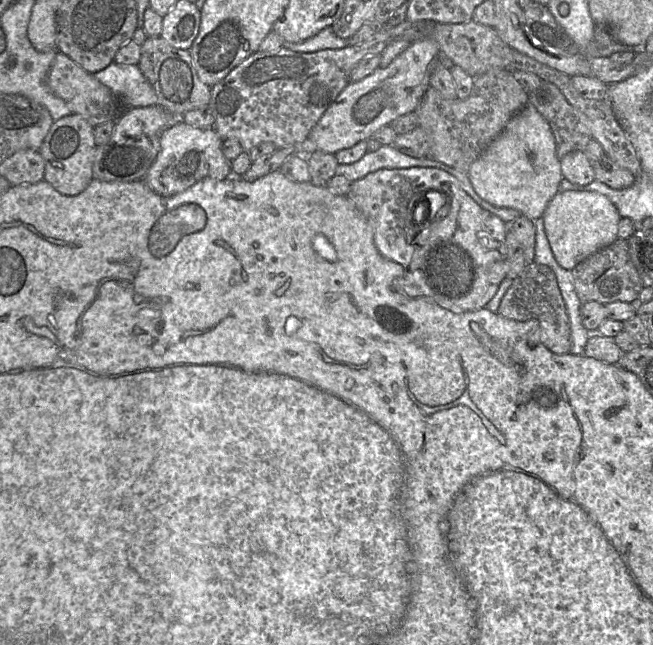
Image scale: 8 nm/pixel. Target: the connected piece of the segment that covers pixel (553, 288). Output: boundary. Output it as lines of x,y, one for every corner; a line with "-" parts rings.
536,262
527,264
522,272
513,279
511,286
500,302
497,312
505,318
520,322
537,320
539,322
538,344
544,345
555,354
570,353
570,320
555,273
550,267

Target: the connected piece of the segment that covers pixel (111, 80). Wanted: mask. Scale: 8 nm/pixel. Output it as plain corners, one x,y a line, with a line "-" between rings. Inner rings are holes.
112,62
105,69
93,74
106,85
118,100
123,109
145,107
158,104
155,90
146,80
137,65
126,65

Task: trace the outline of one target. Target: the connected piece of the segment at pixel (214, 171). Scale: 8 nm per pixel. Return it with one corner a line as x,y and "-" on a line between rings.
178,121
161,133
160,151
143,180
155,193
169,197
206,177
216,180
232,177
231,162
223,154
222,143
214,129
202,130

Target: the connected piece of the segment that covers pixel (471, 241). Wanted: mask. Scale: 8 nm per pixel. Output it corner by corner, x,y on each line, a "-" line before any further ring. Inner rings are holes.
431,167
384,168
351,182
347,197
371,225
374,242
380,254
404,268
403,276
394,281
393,290
409,298
430,299
454,313
464,313
484,308
506,278
508,264
505,238
510,224
479,206
448,172
-
434,190
447,198
445,207
436,219
430,215
413,215
411,205
418,197
417,193

